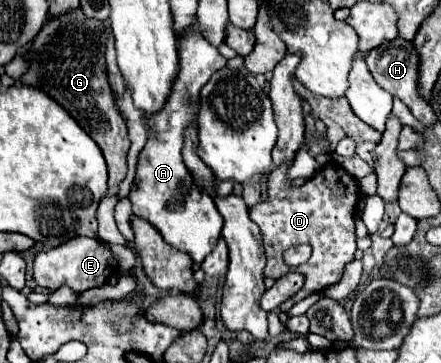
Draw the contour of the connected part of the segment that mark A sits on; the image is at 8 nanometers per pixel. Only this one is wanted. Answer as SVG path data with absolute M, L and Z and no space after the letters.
M195 21L189 29L179 35L179 75L173 85L171 99L167 99L167 107L163 107L163 115L159 115L159 143L145 143L135 175L135 189L131 189L129 199L133 203L133 213L153 223L163 239L179 251L191 255L195 263L203 263L205 255L215 247L221 237L223 217L219 215L213 201L201 201L203 191L195 185L191 173L183 163L183 143L185 129L197 121L199 113L199 91L209 81L213 73L227 65L227 59L219 53L215 45L211 45Z

